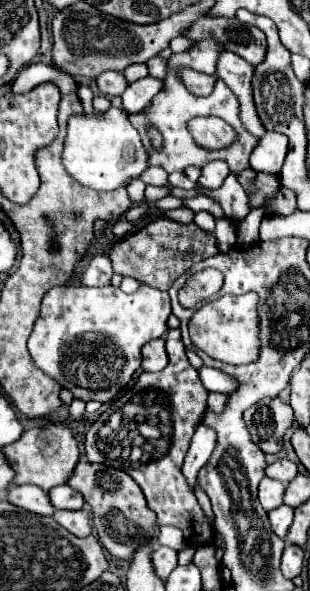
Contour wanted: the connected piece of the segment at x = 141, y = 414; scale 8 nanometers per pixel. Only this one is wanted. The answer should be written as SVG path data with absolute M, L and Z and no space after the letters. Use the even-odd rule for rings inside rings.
M168 330L166 348L170 362L164 370L142 372L130 388L104 406L100 418L86 434L86 458L90 462L100 462L130 474L142 488L148 506L158 514L158 524L178 526L186 540L204 544L212 542L212 526L204 516L194 492L188 488L180 468L190 446L190 438L200 422L200 414L206 410L208 392L202 386L198 372L186 358L180 330ZM140 440L144 442L140 444ZM146 456L162 458L144 460Z

